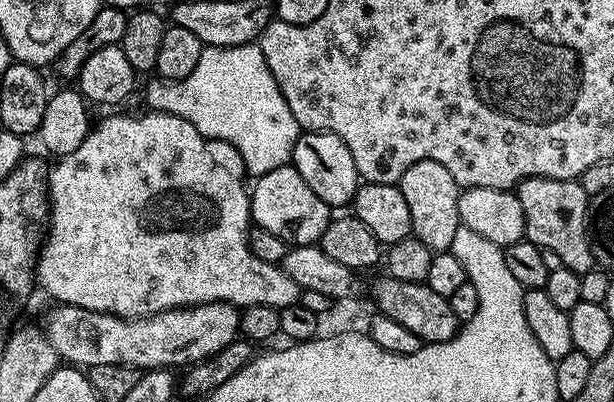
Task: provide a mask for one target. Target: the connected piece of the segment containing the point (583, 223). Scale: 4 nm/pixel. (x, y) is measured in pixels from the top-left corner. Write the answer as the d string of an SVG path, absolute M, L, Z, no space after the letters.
M535 177L524 179L517 184L519 205L523 205L525 218L525 239L548 253L562 267L571 269L576 275L586 275L594 270L595 264L589 234L587 233L587 213L589 194L576 179L548 179Z

